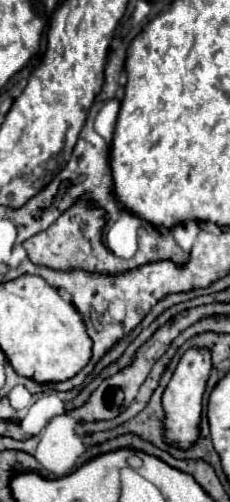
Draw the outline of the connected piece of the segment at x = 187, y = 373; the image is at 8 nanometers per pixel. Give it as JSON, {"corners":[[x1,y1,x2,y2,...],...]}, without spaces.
{"corners":[[190,347,182,355,182,359,164,391,164,397,162,397,162,405,166,409,166,441,168,443,174,443,178,447,190,447,198,439,202,395,206,389,210,369,212,369,212,355,210,355,208,347]]}

